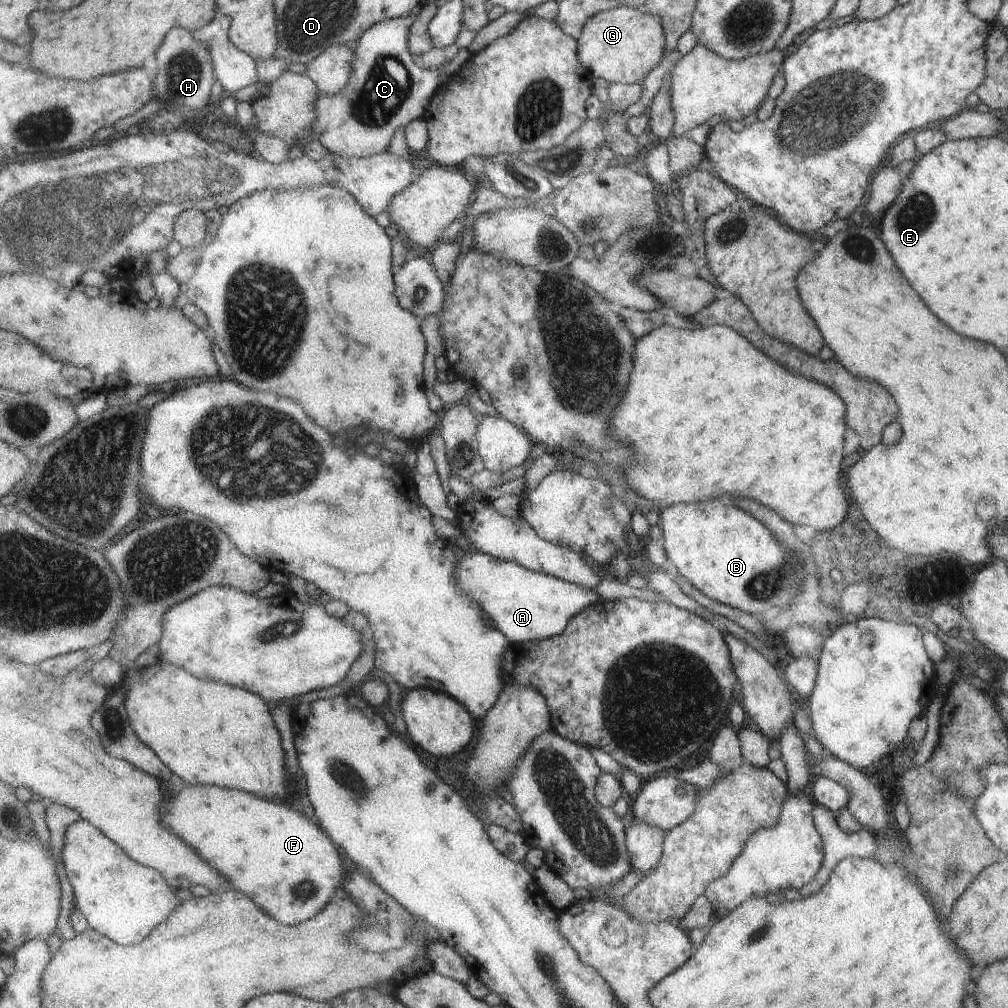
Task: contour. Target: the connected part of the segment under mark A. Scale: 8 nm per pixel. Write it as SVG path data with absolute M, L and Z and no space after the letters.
M457 547L457 550L459 570L455 570L455 578L459 580L459 590L483 606L485 614L512 645L557 638L566 633L567 626L583 614L583 610L599 606L599 602L604 601L597 588L565 582L561 578L527 569L517 562L493 558L474 548L465 551Z

